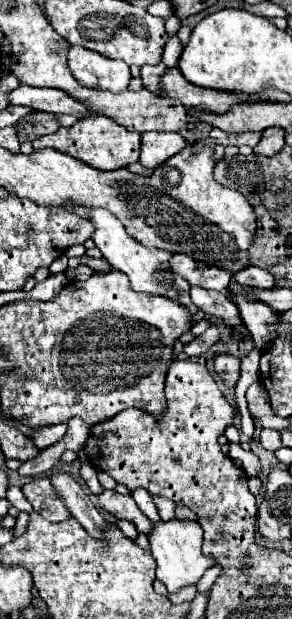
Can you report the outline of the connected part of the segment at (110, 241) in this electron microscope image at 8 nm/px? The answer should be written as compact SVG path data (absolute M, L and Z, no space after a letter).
M92 208L88 210L88 220L94 224L94 244L96 248L102 252L102 256L120 272L124 272L130 278L130 286L138 292L148 292L148 294L156 294L156 296L166 296L178 304L184 304L186 308L190 308L190 312L198 312L198 308L192 304L190 300L190 284L186 284L186 280L182 276L178 276L176 272L170 272L170 256L172 252L160 250L160 248L146 248L142 244L138 244L138 240L134 240L132 236L128 236L126 228L122 228L120 220L112 216L112 212L106 212L102 208Z

